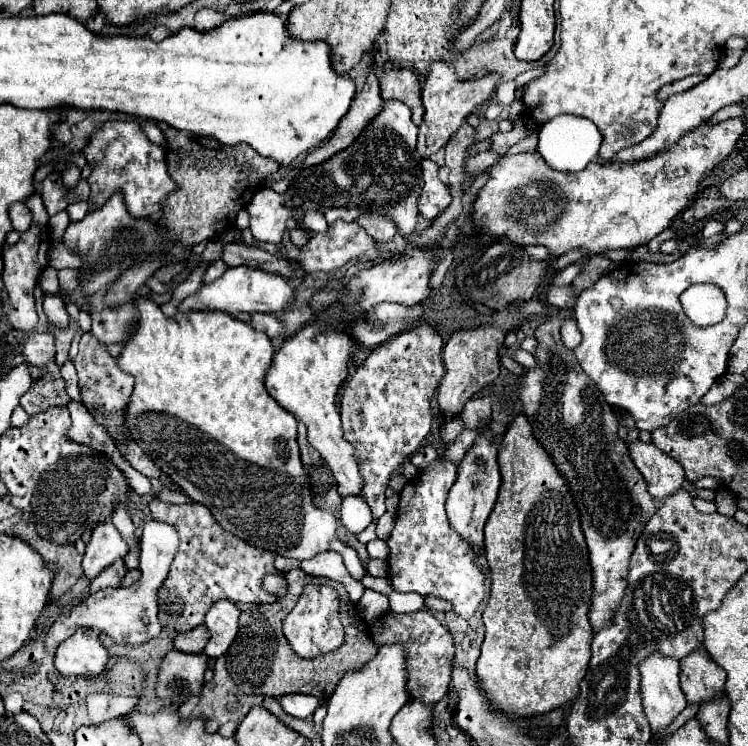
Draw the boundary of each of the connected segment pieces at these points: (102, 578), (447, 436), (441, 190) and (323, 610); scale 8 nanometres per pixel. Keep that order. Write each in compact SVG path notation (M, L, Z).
M123 559L111 563L111 567L107 567L99 577L93 579L91 583L91 593L99 591L99 589L107 589L107 587L121 587L121 579L125 577L127 567L123 563Z
M461 417L451 419L451 421L443 427L443 433L441 433L443 443L445 443L445 445L451 445L451 443L455 441L455 437L457 437L461 431L463 431L463 421L461 421Z
M423 159L421 167L423 167L425 185L419 197L419 213L425 219L435 219L451 203L451 195L449 195L447 185L439 181L437 177L439 167L431 159Z
M309 583L303 589L303 595L299 597L297 605L293 607L293 611L283 621L285 639L289 641L291 649L299 657L307 659L316 658L320 654L326 654L329 651L333 651L333 649L337 649L343 643L343 627L341 627L338 617L339 602L339 594L333 587Z

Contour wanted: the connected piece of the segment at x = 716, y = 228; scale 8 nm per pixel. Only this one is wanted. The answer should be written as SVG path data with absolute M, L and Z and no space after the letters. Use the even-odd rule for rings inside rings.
M709 219L709 221L705 223L701 235L703 235L705 239L709 239L709 237L715 237L715 235L723 233L723 229L725 229L725 223L721 223L721 221L717 221L717 219Z

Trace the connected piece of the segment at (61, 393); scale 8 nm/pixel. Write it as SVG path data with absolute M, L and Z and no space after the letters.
M49 361L43 367L29 365L31 369L31 389L21 397L21 407L27 415L37 415L39 411L45 411L53 405L67 407L71 403L71 397L65 391L65 381L59 373L59 365L55 361Z

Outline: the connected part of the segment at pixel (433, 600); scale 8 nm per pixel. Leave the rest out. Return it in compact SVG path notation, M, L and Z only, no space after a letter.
M427 595L425 601L427 601L427 607L433 609L433 611L443 611L443 613L447 613L447 611L453 609L453 605L451 605L449 601L439 599L439 597L433 597L433 595Z

